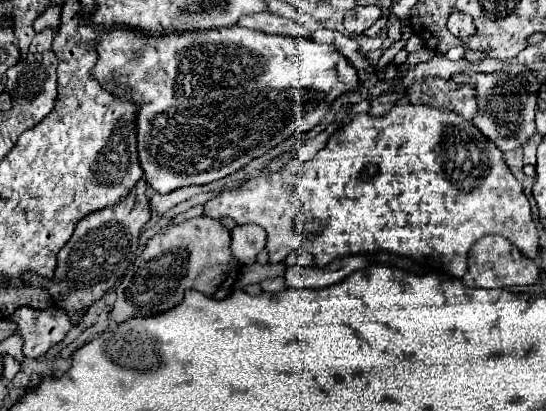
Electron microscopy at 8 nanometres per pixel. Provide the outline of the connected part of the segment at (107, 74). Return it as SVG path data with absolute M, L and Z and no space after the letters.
M113 24L111 28L97 26L97 36L99 42L95 44L97 50L97 62L93 66L91 76L105 86L105 90L133 100L137 104L137 154L139 154L139 164L145 172L145 180L151 184L155 192L167 194L171 190L177 190L181 186L191 186L191 184L211 184L217 182L243 166L247 166L251 160L263 156L283 140L295 136L295 134L305 134L313 130L329 112L331 104L345 92L355 92L359 90L359 76L355 66L331 44L319 44L309 38L295 38L295 36L275 36L275 34L265 34L265 32L255 32L239 26L231 28L221 28L221 30L197 30L189 34L149 34L141 30L133 30L129 26L117 26Z

